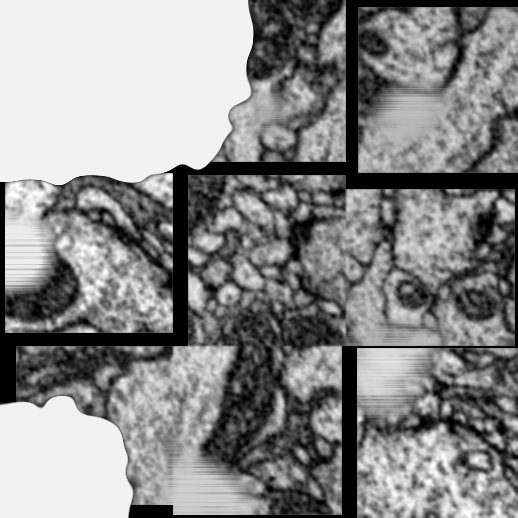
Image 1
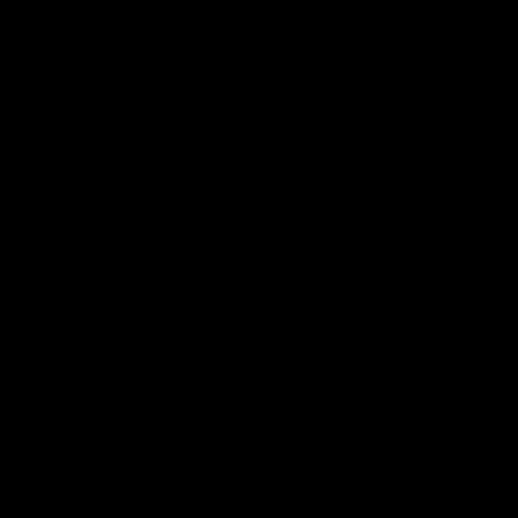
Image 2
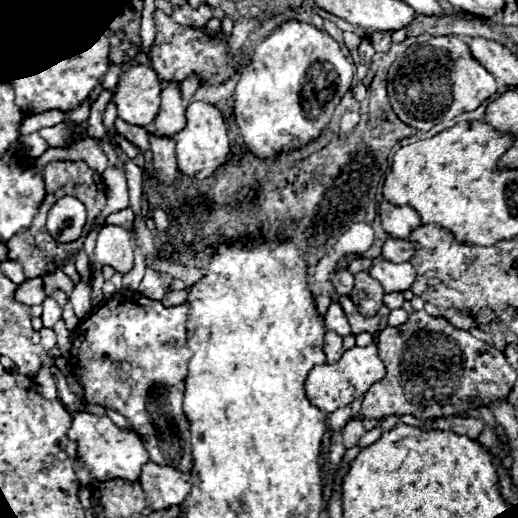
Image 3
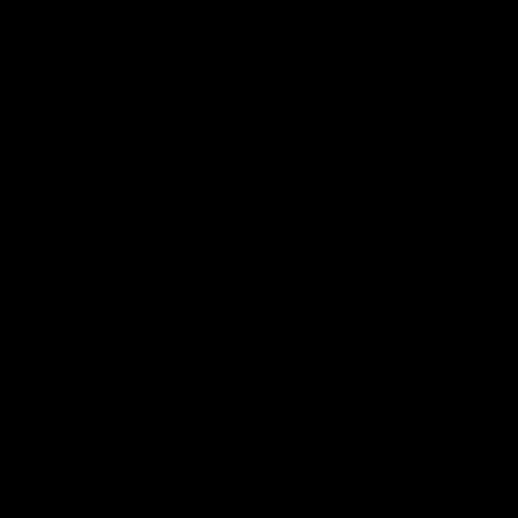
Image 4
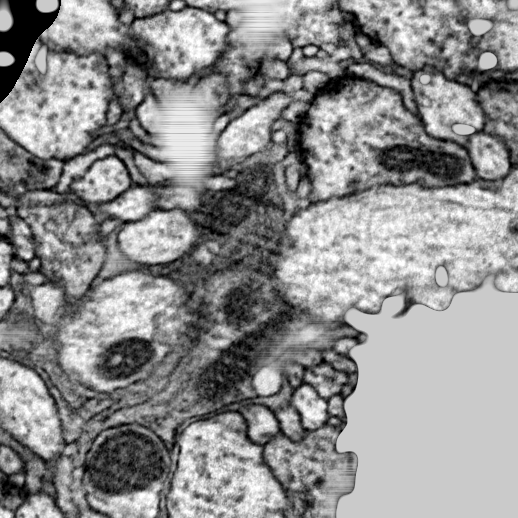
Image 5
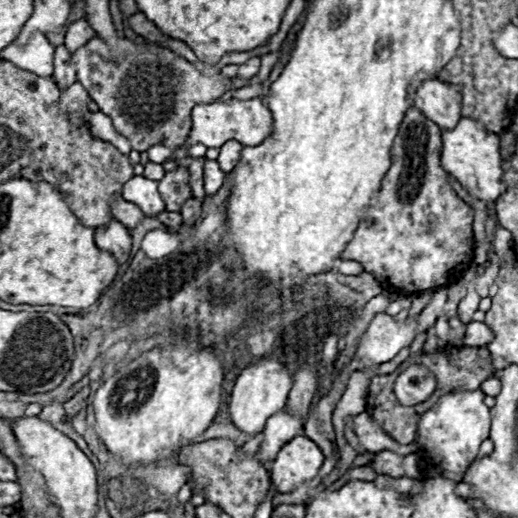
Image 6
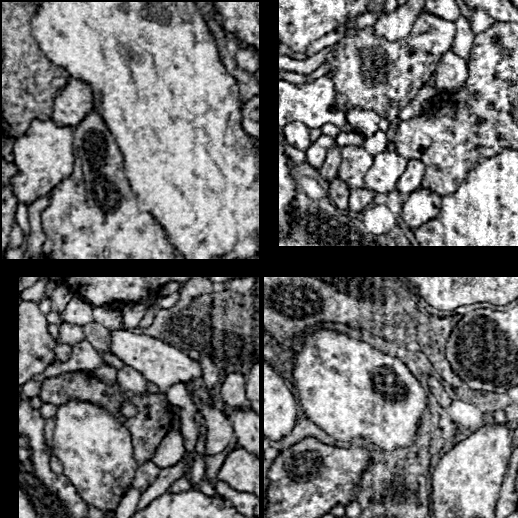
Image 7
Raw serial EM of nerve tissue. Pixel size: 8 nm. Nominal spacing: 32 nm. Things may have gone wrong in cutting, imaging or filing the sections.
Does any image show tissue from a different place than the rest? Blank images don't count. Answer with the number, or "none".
1

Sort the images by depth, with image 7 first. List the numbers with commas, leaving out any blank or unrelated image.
7, 5, 6, 3

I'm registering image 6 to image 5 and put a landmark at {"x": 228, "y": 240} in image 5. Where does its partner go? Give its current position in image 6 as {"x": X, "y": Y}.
{"x": 278, "y": 324}

